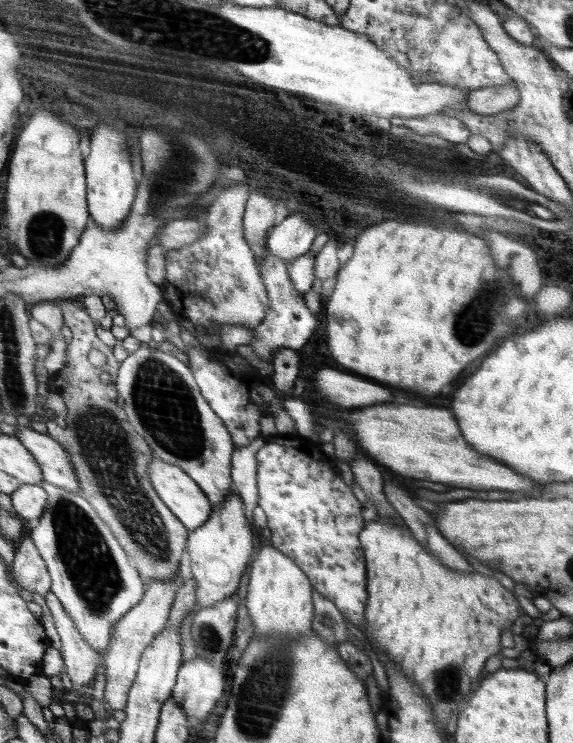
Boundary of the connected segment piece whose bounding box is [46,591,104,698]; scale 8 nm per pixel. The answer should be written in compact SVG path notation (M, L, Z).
M54 591L46 594L46 600L47 600L47 606L51 610L51 614L53 615L53 618L55 619L55 624L57 626L57 630L59 631L59 634L61 635L61 642L63 643L63 653L64 653L64 660L66 660L66 669L67 674L71 680L72 683L72 690L79 691L79 698L80 696L80 690L84 688L84 686L88 686L92 680L95 680L96 674L98 674L98 669L100 668L100 664L104 662L104 659L102 659L102 655L92 647L92 644L88 643L88 639L84 637L83 631L80 630L80 627L78 624L76 624L75 618L72 617L70 613L68 613L68 610L66 610L66 607L64 607L64 602L62 602L62 599L60 599L59 595L54 593Z

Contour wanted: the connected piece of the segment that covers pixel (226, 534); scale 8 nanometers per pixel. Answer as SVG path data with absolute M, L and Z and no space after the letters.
M232 491L232 496L220 504L218 509L211 513L210 520L200 529L194 530L188 537L188 552L191 558L192 576L196 579L196 605L200 608L214 605L215 602L234 595L240 572L246 568L248 556L252 554L254 534L244 516L241 496L237 491Z

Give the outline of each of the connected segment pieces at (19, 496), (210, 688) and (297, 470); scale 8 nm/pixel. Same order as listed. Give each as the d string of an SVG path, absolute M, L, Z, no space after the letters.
M23 483L22 487L11 495L16 512L26 520L41 520L48 508L49 492L39 484Z
M195 657L186 661L180 670L174 698L184 705L190 720L192 716L202 720L216 706L220 694L224 692L222 688L224 676L216 672L212 661Z
M282 440L262 445L256 454L258 472L256 474L258 506L264 510L270 529L271 542L276 549L291 556L307 573L315 585L316 592L331 600L336 608L348 618L348 622L361 631L370 631L364 610L368 600L366 589L366 563L364 549L358 542L358 532L364 528L362 506L352 494L352 490L344 484L340 476L332 470L326 460L314 458L296 448L286 448Z

